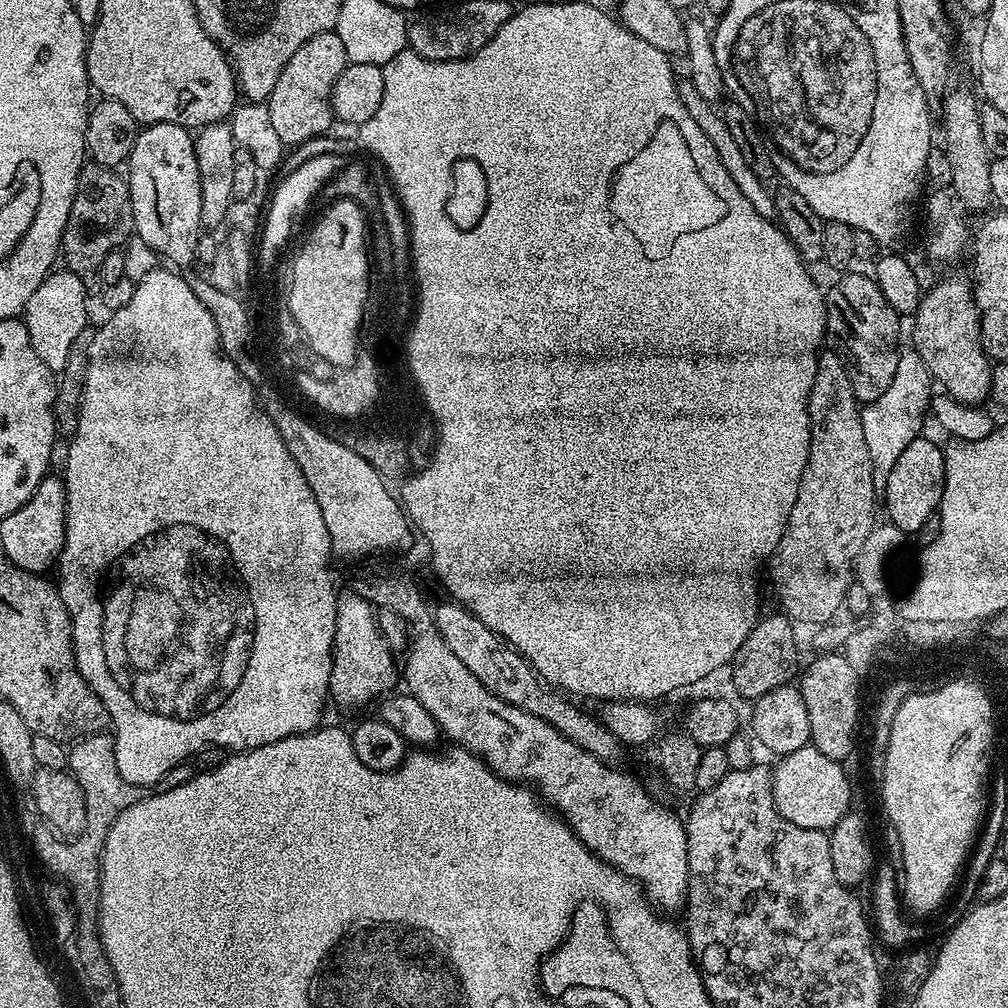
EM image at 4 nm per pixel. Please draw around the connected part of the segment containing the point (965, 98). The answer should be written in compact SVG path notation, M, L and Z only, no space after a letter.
M954 88L945 95L942 101L945 140L945 142L943 141L943 150L950 158L951 191L954 193L955 199L965 209L968 207L972 212L980 212L987 204L993 203L990 190L990 166L993 159L989 156L982 138L982 122L980 121L980 104L977 93L975 91L967 92L964 88Z

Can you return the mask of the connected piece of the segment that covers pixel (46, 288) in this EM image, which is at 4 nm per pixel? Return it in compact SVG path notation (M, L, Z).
M70 271L49 272L42 286L38 286L34 294L30 294L30 302L26 302L22 319L30 334L30 346L34 346L34 354L38 354L42 362L46 362L53 374L60 374L67 366L68 359L72 356L72 347L88 324L88 296L90 289L84 285L82 278Z

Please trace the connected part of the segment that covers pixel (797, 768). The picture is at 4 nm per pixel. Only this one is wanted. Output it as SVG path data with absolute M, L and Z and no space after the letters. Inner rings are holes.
M809 746L794 750L777 764L780 765L775 765L772 774L772 797L778 814L782 814L786 822L794 822L794 826L802 826L806 830L828 832L848 815L853 807L852 784L841 761L826 758L822 750Z

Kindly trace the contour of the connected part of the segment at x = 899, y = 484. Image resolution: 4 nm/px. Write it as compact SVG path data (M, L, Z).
M919 435L902 450L894 470L890 471L882 497L883 507L884 504L888 507L887 519L905 534L916 534L931 515L937 514L944 493L944 479L948 477L943 447L939 443L936 445L934 441L927 440L926 436Z

